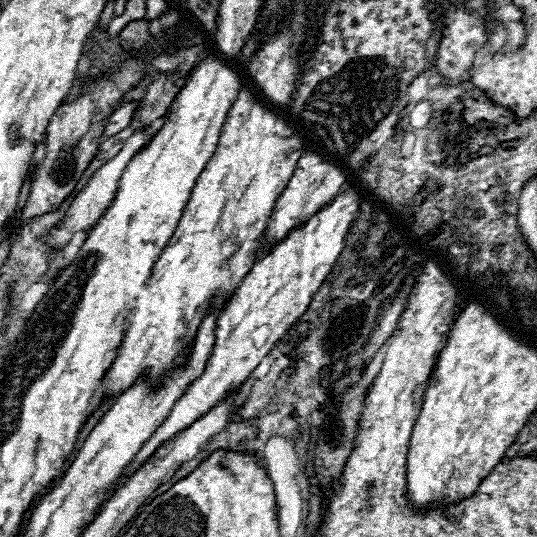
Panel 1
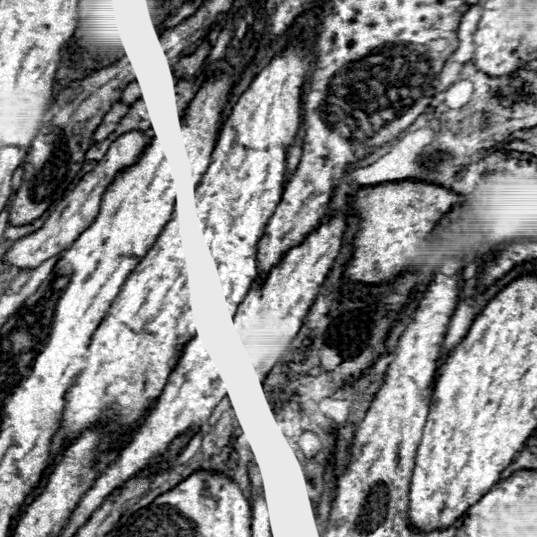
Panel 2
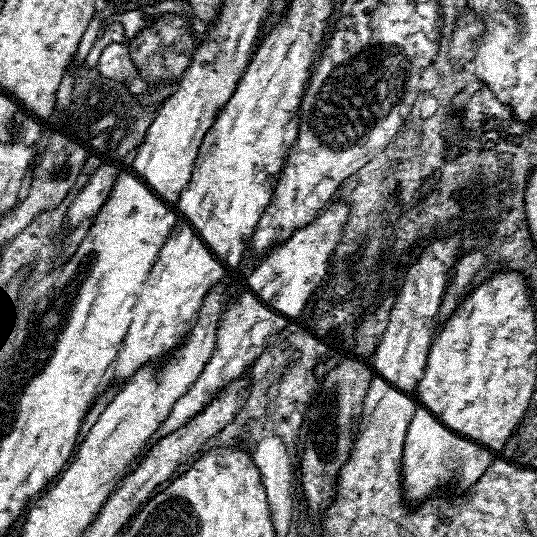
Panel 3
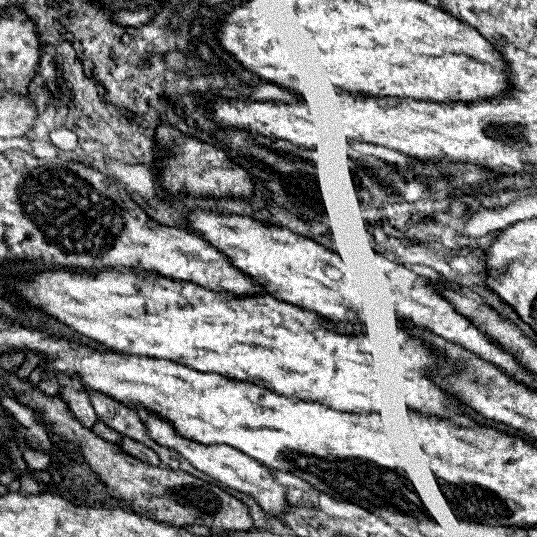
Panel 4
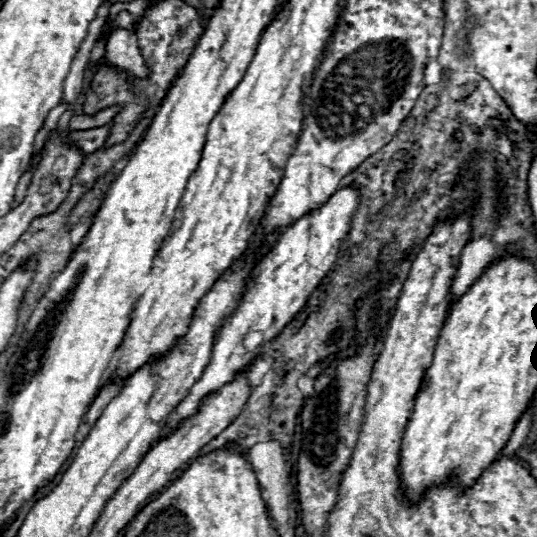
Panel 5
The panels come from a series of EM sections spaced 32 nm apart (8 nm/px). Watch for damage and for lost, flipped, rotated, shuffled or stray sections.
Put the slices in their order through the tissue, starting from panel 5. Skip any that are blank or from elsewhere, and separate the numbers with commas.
5, 3, 1, 4, 2

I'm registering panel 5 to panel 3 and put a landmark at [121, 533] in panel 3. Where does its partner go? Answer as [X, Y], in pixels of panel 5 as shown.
[118, 536]

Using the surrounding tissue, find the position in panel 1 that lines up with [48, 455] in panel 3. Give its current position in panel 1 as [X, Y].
[50, 455]

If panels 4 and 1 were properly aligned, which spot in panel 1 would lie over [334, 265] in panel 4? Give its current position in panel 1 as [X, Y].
[268, 339]

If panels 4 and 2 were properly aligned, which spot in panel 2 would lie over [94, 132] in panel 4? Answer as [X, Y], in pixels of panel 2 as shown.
[456, 127]

